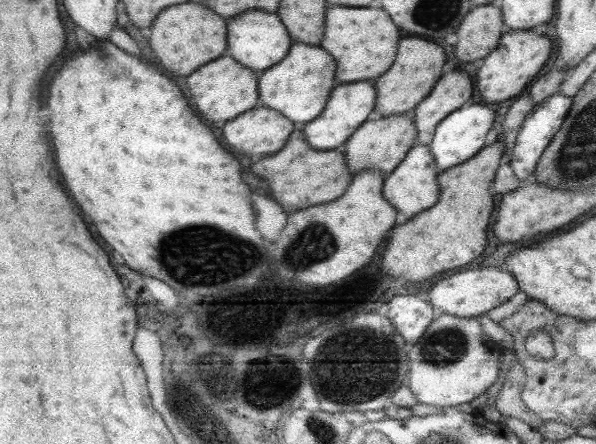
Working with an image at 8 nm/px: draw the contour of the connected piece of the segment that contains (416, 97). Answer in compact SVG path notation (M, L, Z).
M403 38L395 64L389 72L377 78L375 88L377 100L374 116L391 116L413 112L417 105L429 96L435 83L443 76L443 64L447 62L445 49L435 42L423 38Z

